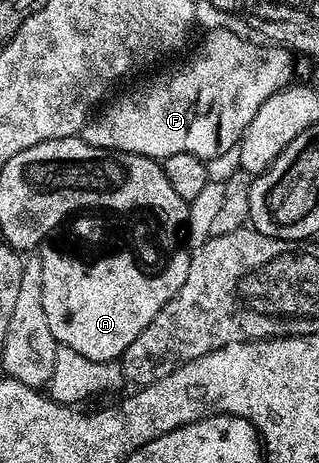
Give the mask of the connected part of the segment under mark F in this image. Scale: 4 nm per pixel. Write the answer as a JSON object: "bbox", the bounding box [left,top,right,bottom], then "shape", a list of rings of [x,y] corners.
{"bbox":[81,29,294,162],"shape":[[[214,29],[198,45],[198,50],[183,65],[151,79],[147,85],[118,97],[102,114],[91,116],[82,128],[81,138],[92,147],[115,153],[139,153],[141,157],[164,159],[168,155],[196,155],[208,162],[227,151],[242,138],[244,127],[252,123],[252,115],[260,111],[260,103],[291,84],[294,61],[289,49],[273,43],[253,45],[237,37],[230,29]]]}

